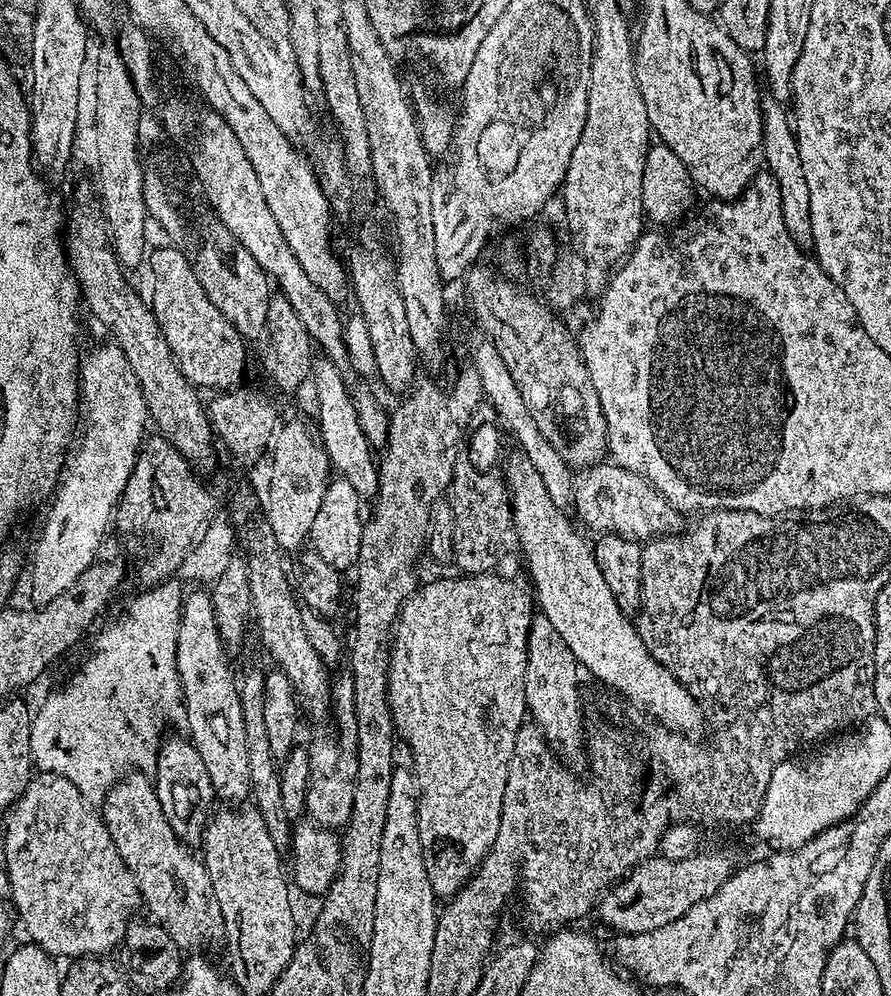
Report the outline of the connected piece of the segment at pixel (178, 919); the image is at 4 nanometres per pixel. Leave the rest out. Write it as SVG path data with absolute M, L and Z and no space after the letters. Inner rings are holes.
M133 770L127 776L117 779L114 787L105 794L102 807L102 819L122 862L134 874L138 882L140 899L143 907L153 921L174 938L174 942L182 950L208 950L211 944L221 943L224 940L224 923L222 909L218 907L218 898L214 894L214 886L210 882L210 874L199 859L191 856L189 845L183 844L170 830L170 822L166 822L166 814L162 814L162 802L158 802L156 785L148 780L143 771Z

